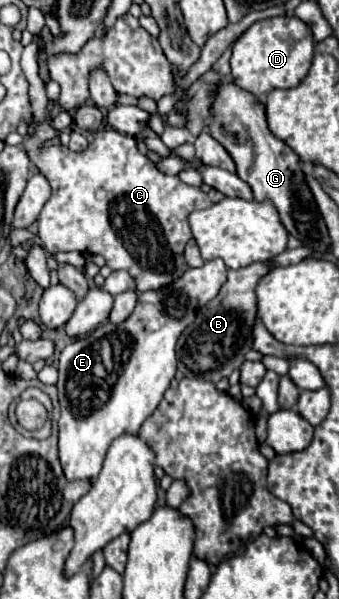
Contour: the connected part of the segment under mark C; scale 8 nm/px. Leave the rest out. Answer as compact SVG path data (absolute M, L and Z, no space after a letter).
M38 35L30 45L24 47L22 53L22 71L28 79L28 93L30 93L30 109L32 109L32 125L34 133L24 137L24 149L32 161L32 165L48 179L52 187L52 195L42 207L42 213L38 217L38 237L42 239L42 245L54 255L58 251L80 251L84 255L102 255L106 259L106 265L112 269L124 269L128 271L138 291L158 291L176 279L180 279L188 265L184 261L184 247L190 241L190 225L186 217L192 211L206 209L212 205L208 195L200 187L192 187L180 181L180 177L164 175L156 169L156 165L142 155L136 149L136 139L130 135L122 135L114 129L96 131L96 139L88 145L86 151L74 153L68 147L44 147L44 141L56 137L56 129L50 123L50 111L48 111L48 95L44 89L44 81L38 77Z

